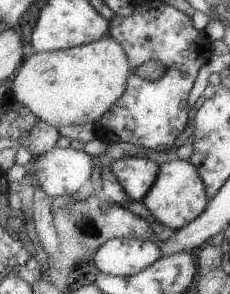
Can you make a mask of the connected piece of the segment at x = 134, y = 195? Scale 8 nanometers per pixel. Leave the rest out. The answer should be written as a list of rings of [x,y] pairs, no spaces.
[[[121,158],[109,166],[112,176],[120,184],[129,201],[141,202],[158,174],[158,165],[145,158]]]

